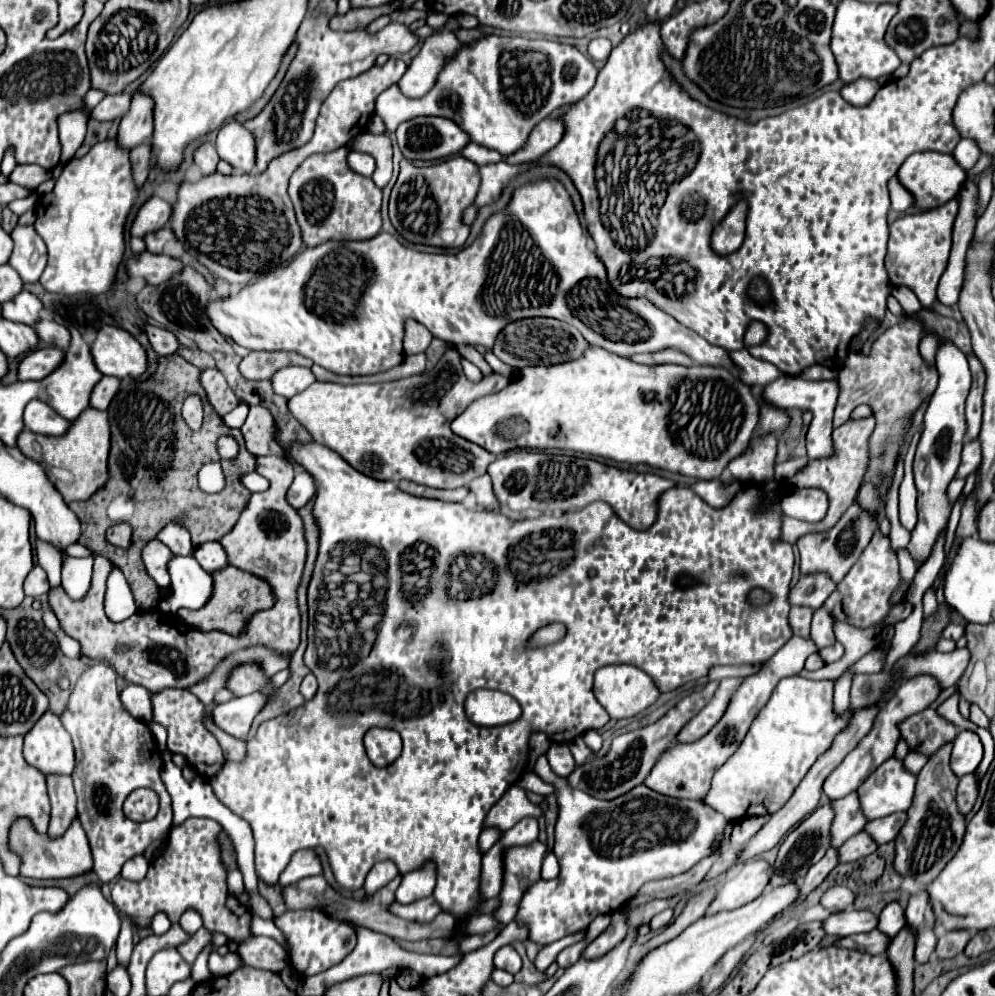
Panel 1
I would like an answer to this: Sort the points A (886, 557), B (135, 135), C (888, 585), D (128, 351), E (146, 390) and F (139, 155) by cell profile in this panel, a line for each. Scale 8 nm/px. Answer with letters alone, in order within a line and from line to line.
A C
B
D
E
F

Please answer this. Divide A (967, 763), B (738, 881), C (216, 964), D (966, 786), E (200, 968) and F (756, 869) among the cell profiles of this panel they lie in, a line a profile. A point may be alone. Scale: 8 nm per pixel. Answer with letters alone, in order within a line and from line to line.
A
B F
C
D
E

